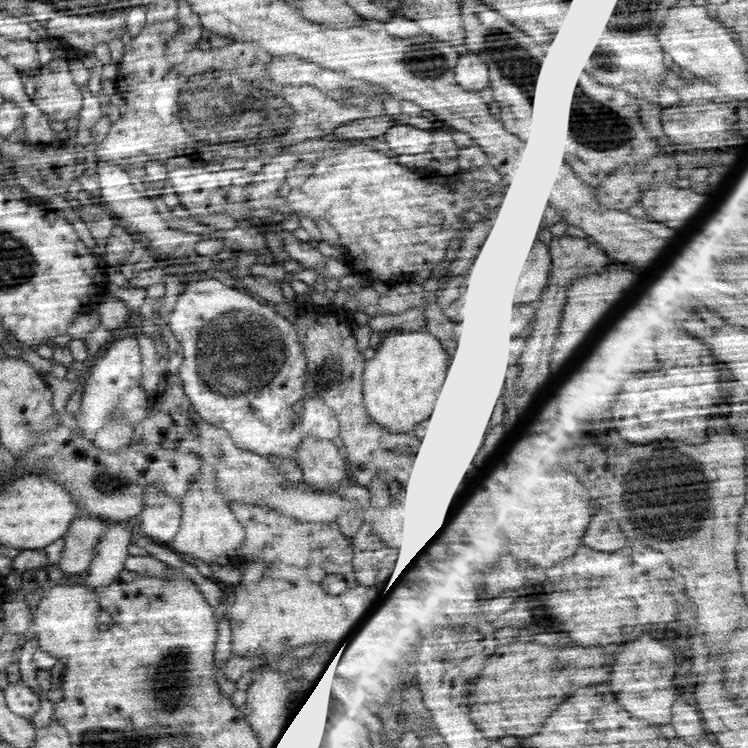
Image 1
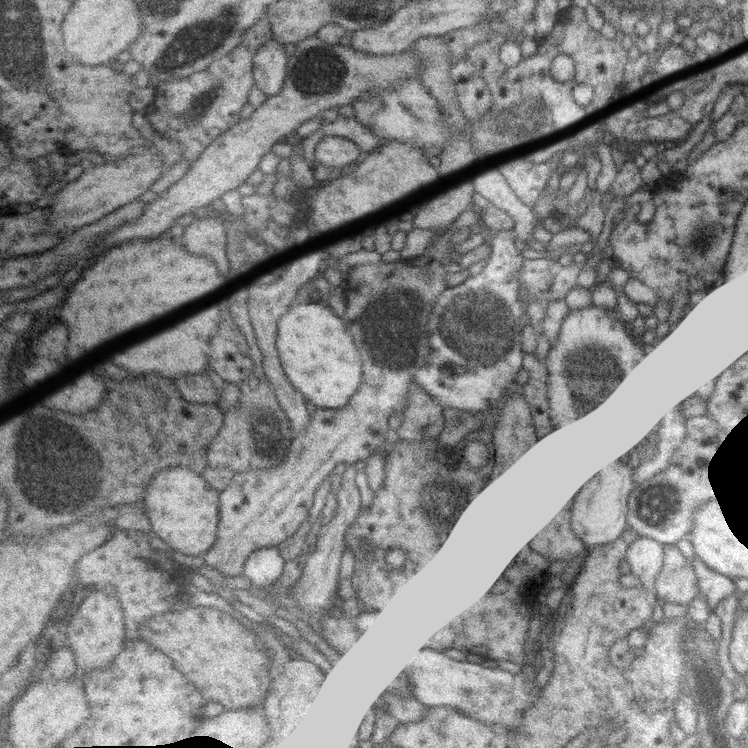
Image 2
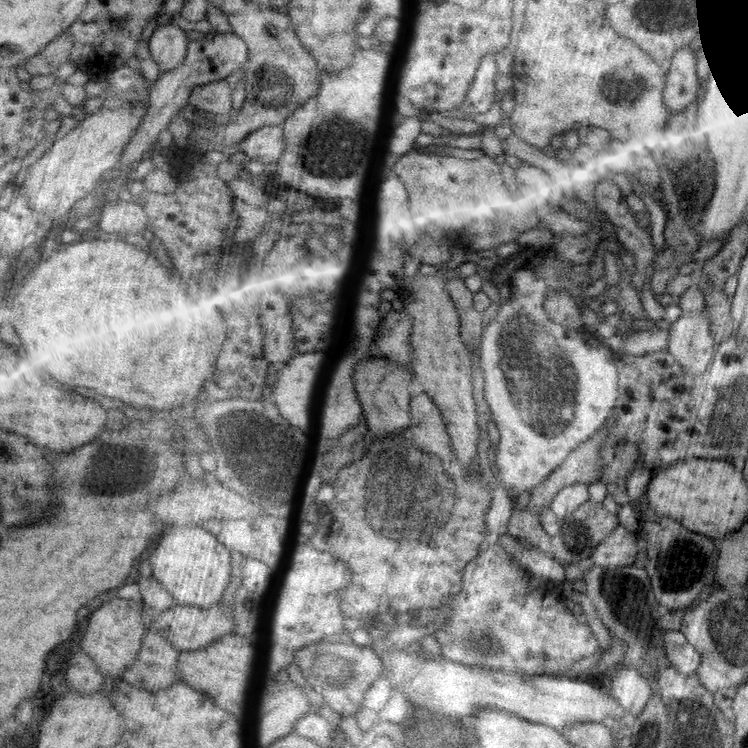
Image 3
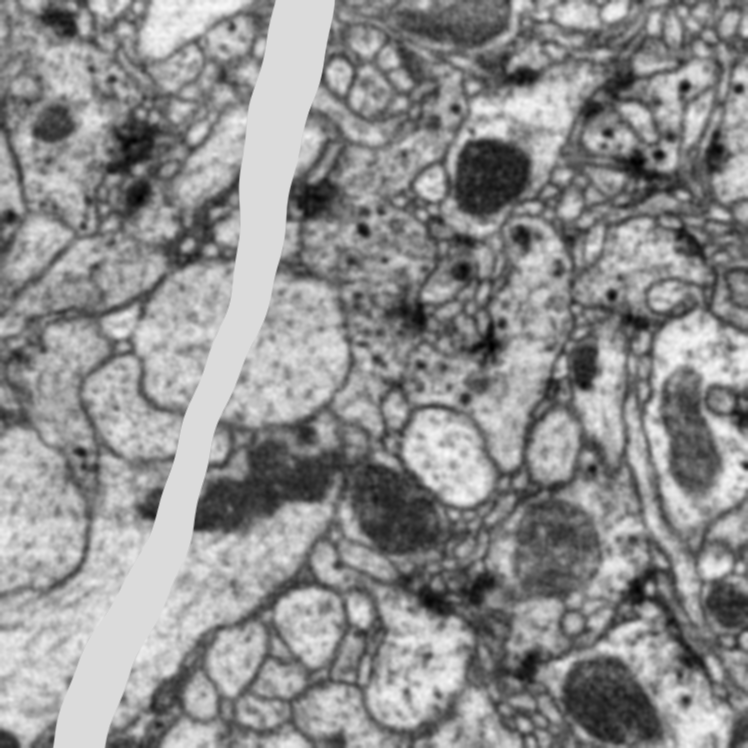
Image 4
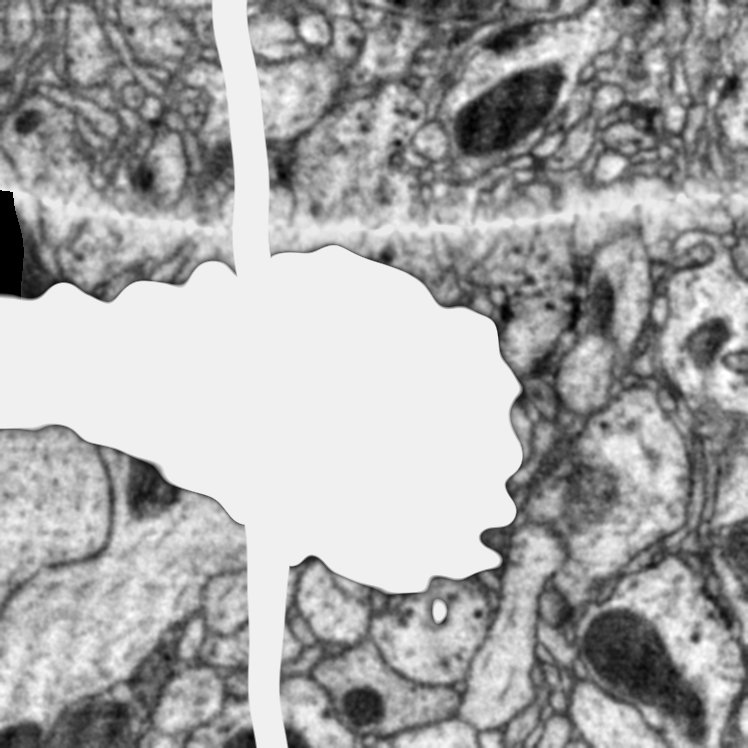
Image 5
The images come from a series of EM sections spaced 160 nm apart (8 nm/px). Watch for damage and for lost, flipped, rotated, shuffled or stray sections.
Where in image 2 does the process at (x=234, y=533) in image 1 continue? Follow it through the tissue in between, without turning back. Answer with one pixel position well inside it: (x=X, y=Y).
(x=517, y=438)

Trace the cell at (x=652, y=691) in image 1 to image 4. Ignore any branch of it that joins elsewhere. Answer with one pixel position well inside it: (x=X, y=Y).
(x=234, y=661)

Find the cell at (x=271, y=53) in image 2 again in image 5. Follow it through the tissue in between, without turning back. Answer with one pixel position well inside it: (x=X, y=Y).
(x=315, y=28)

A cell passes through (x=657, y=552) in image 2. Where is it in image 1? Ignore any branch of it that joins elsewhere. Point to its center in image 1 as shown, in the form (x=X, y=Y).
(x=111, y=547)

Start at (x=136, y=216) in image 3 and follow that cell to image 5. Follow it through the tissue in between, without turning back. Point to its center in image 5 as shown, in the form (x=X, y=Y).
(x=275, y=205)

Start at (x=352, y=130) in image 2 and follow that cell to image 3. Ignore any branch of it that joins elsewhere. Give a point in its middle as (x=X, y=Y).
(x=215, y=97)

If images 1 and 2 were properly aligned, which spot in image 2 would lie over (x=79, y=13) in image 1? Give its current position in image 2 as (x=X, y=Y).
(x=651, y=15)

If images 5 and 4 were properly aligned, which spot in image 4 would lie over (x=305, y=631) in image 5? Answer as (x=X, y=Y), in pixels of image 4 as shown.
(x=291, y=666)

